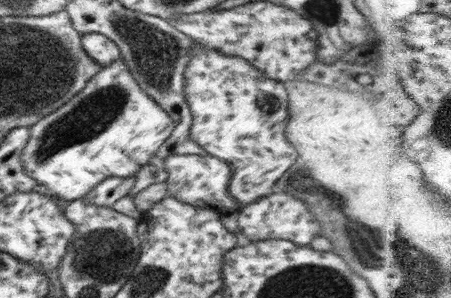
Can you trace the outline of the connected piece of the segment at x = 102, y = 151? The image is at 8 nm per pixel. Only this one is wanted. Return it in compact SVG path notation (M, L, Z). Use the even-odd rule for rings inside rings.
M119 58L103 67L66 104L29 127L30 140L21 154L21 163L28 176L46 186L47 194L73 201L105 179L135 176L174 127L174 121L140 88L125 61Z

